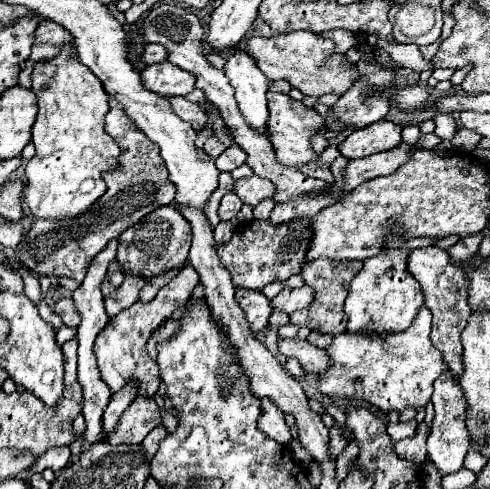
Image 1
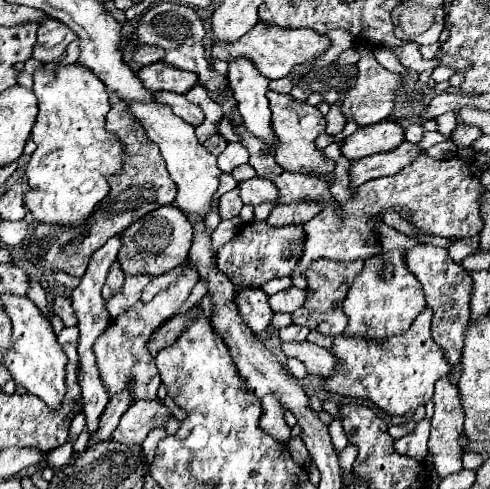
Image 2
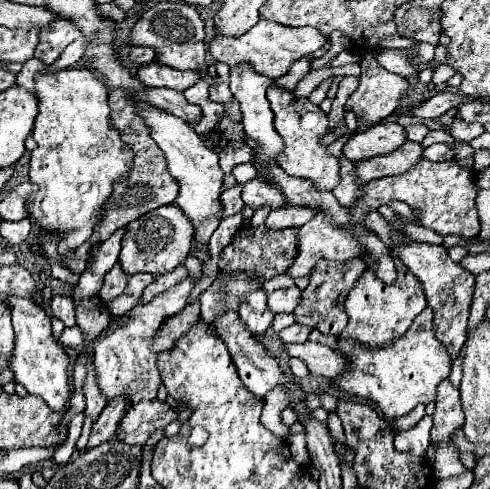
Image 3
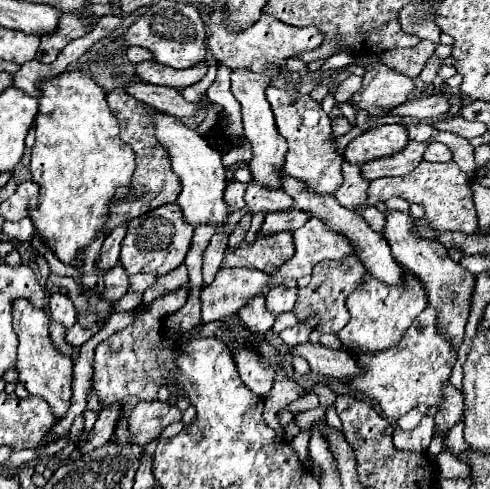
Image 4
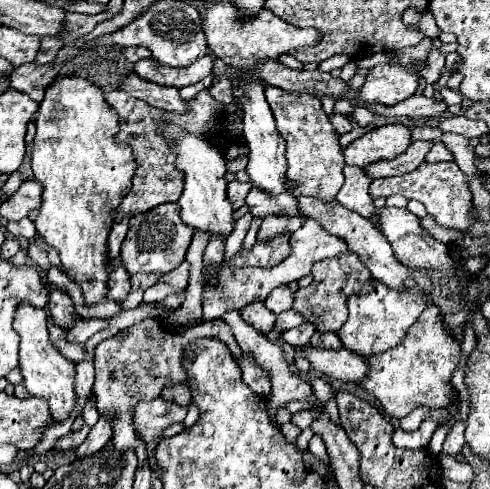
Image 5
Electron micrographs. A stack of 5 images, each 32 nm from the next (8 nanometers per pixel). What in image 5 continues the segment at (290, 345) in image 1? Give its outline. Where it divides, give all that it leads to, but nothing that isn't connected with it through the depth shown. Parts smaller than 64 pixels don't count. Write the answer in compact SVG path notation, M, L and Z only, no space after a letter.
M302 346L302 352L312 364L312 370L324 376L332 376L344 382L358 382L368 372L368 364L364 362L364 358L346 348L328 350L328 348Z

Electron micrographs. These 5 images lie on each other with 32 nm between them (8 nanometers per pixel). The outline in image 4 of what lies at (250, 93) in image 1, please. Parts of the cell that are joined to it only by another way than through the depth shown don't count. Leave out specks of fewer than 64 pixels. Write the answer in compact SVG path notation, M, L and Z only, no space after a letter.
M238 68L232 70L232 94L236 96L236 100L242 104L242 118L244 118L244 132L246 132L246 140L252 144L252 160L250 160L250 168L254 174L254 180L258 184L266 184L268 188L280 190L280 178L278 178L278 170L282 170L284 164L284 150L286 150L286 140L276 132L276 124L274 124L274 114L272 108L266 100L266 88L270 86L270 78L264 74L256 74L252 70L246 68Z

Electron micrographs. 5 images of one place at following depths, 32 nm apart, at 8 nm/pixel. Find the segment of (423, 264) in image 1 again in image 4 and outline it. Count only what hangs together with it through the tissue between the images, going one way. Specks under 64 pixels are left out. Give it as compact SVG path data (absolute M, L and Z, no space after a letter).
M396 210L390 212L386 216L386 238L392 248L392 256L424 282L428 304L432 308L436 308L438 332L452 344L454 350L458 350L464 340L464 326L466 326L466 320L470 314L474 274L470 274L466 268L456 264L440 242L432 242L432 240L414 236L414 218L410 214L396 212Z

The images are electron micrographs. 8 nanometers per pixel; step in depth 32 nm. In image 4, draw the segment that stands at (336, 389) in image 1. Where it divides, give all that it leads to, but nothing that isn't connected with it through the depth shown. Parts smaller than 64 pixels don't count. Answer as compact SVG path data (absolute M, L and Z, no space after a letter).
M432 306L424 308L424 312L408 328L406 336L402 336L400 342L396 342L394 346L380 352L356 352L350 348L346 350L356 356L362 368L360 376L352 376L346 380L346 386L380 402L380 408L390 420L398 420L418 404L438 406L440 388L444 380L450 378L452 366L456 362L456 352L452 350L448 340L444 340L438 332L436 312Z

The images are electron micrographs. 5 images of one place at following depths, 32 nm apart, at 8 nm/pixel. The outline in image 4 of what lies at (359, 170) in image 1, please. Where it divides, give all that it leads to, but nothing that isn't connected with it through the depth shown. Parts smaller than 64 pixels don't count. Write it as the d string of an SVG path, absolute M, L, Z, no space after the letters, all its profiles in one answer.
M410 140L404 150L396 152L396 156L384 156L384 158L376 158L372 162L364 162L360 166L360 174L366 180L376 180L376 178L384 178L384 176L404 176L404 174L412 172L412 168L416 168L416 164L420 164L426 148L428 148L426 142Z

